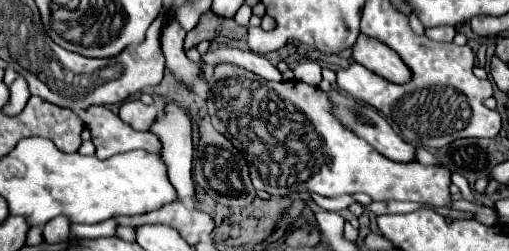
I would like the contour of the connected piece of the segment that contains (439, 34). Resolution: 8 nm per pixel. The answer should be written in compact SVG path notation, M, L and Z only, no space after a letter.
M431 27L431 29L425 29L425 35L429 39L433 39L433 41L439 41L439 43L451 43L455 33L457 33L455 27Z

